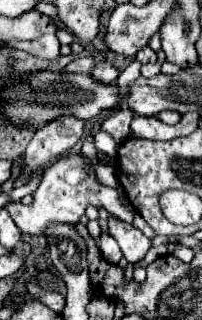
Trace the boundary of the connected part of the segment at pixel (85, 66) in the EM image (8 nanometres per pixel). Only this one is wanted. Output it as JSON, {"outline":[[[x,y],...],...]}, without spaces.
{"outline":[[[77,57],[77,59],[73,59],[73,61],[65,67],[65,71],[73,71],[73,73],[91,73],[95,65],[97,65],[97,63],[95,63],[93,57]]]}

